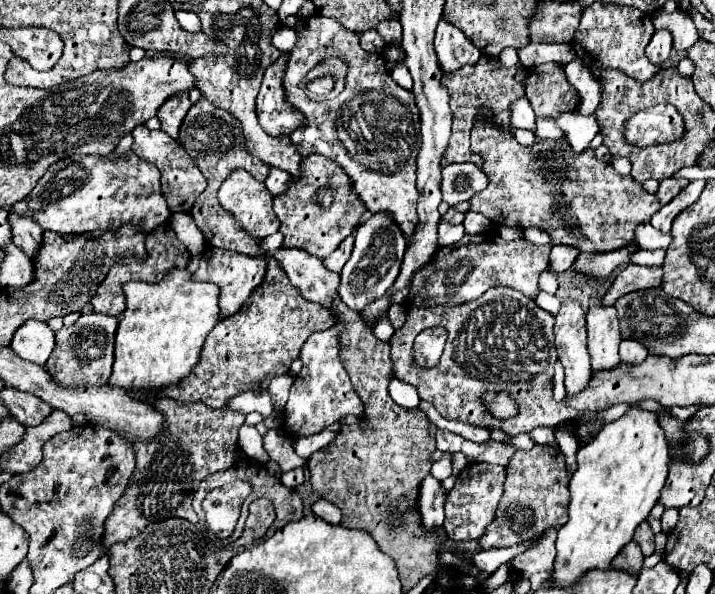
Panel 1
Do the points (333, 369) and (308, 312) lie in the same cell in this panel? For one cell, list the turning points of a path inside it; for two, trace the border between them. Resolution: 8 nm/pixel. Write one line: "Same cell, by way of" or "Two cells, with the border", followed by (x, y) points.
Two cells, with the border (299, 358), (300, 351), (302, 350), (304, 343), (314, 333), (327, 331), (328, 329), (331, 329), (333, 326), (336, 326)

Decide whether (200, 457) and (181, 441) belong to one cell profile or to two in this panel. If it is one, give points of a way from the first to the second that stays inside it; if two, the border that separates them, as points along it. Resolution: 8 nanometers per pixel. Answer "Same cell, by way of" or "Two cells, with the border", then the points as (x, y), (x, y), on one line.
Same cell, by way of (198, 454)

